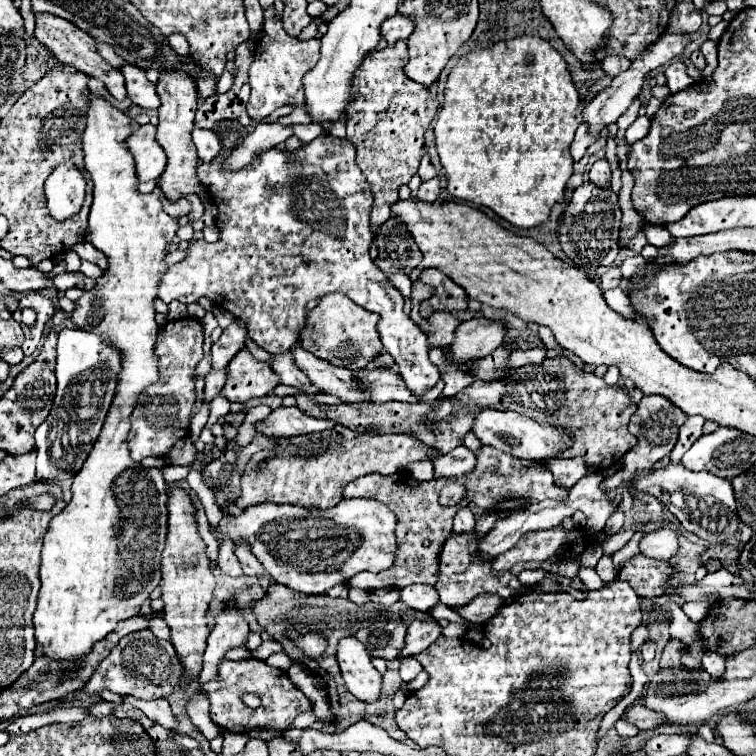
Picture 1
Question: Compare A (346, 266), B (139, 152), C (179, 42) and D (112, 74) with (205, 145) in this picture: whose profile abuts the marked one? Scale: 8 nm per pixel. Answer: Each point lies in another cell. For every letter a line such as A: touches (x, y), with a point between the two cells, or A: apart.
A: touches (220, 147)
B: apart
C: apart
D: apart

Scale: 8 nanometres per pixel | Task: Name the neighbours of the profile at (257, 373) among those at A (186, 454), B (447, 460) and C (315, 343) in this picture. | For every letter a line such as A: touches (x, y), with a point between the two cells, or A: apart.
A: apart
B: apart
C: apart

